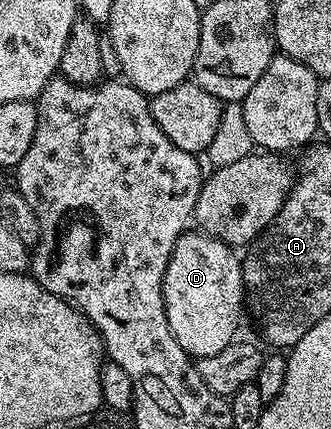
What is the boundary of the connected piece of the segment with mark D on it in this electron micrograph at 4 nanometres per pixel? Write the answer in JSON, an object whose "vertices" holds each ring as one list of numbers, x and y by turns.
{"vertices":[[200,229,186,230,175,241,175,249,167,261,167,269,161,286,167,325,171,325,171,333,175,333,175,341,183,345,189,356,202,359,219,353,219,349,227,349,229,343,234,342,237,322,243,315,243,300,245,299,245,282,241,276,241,259,234,248,223,241,205,234]]}

